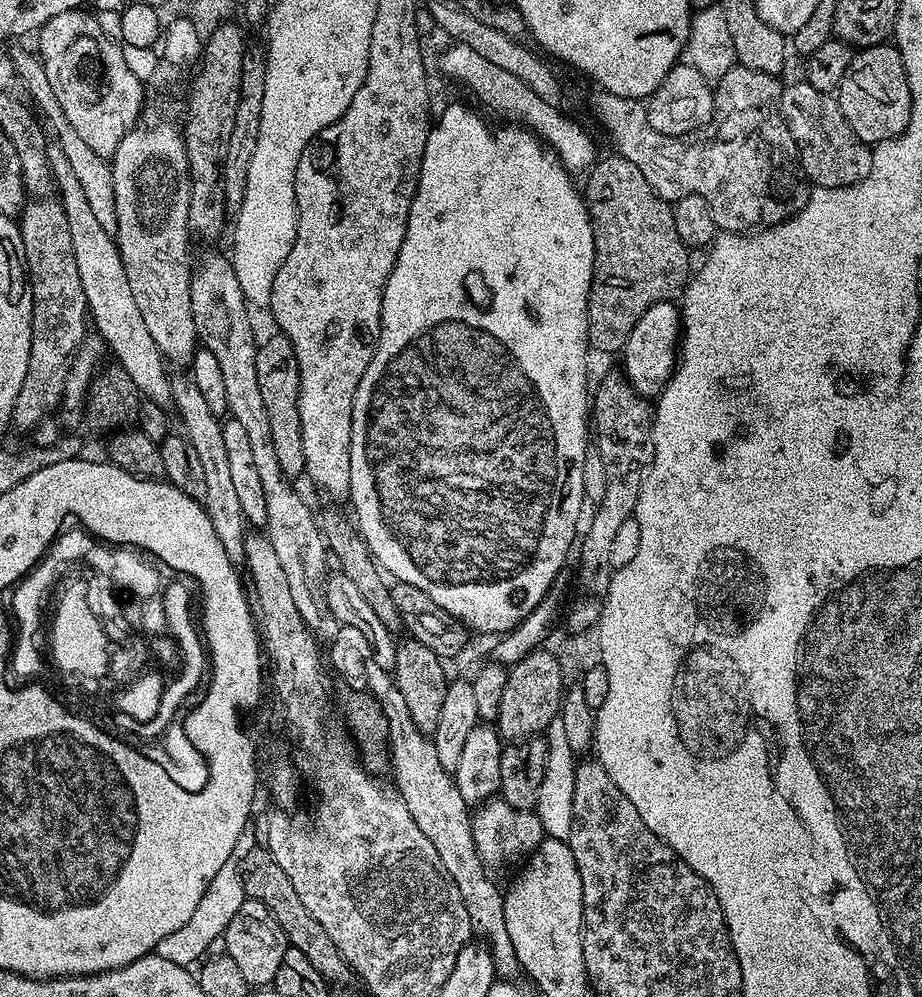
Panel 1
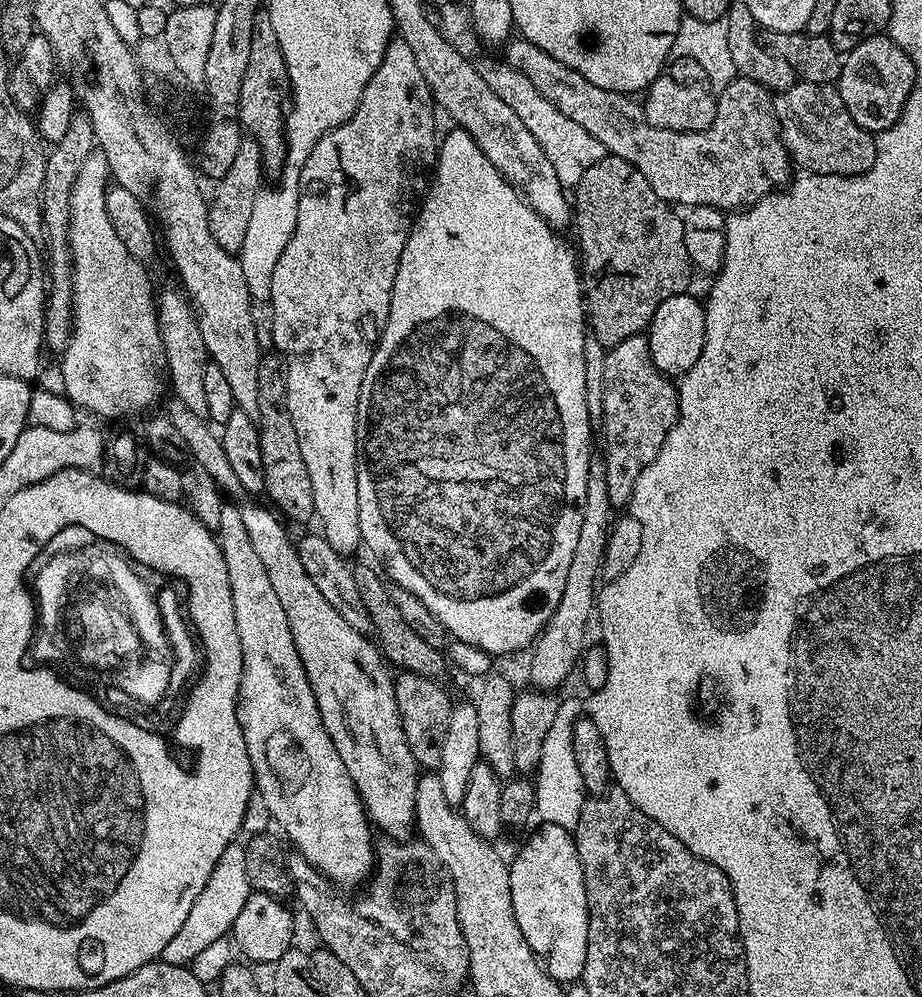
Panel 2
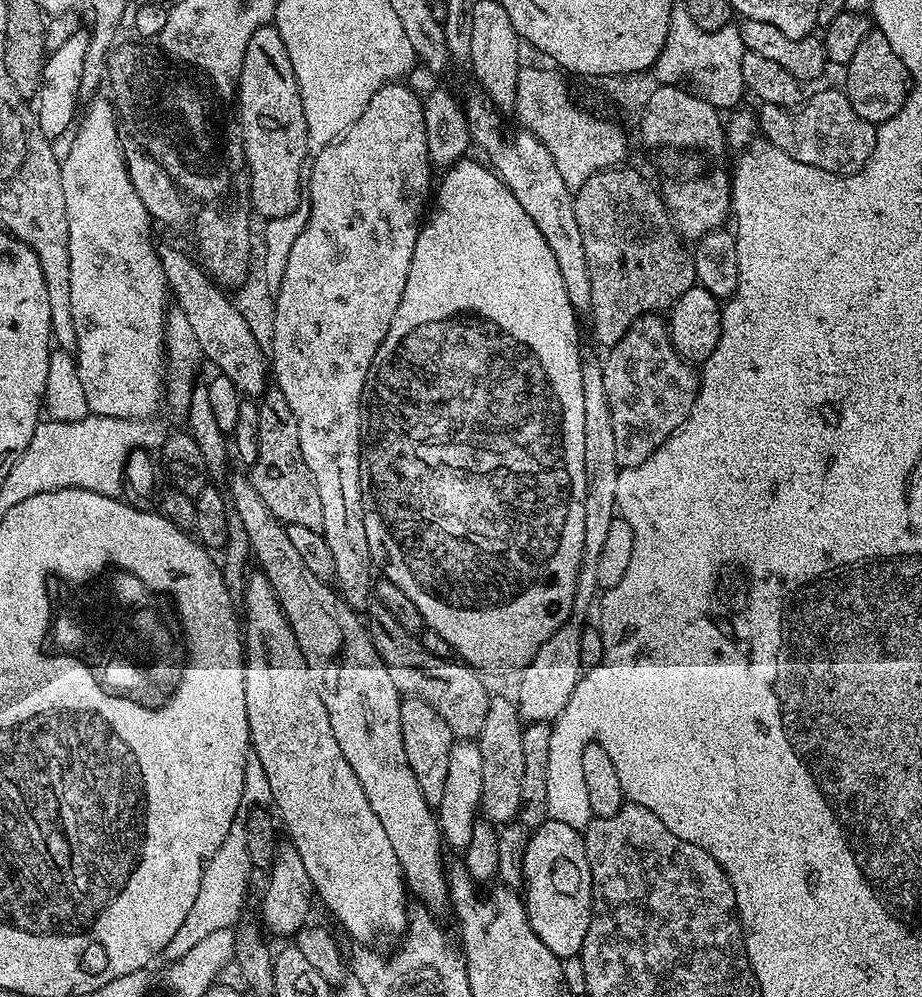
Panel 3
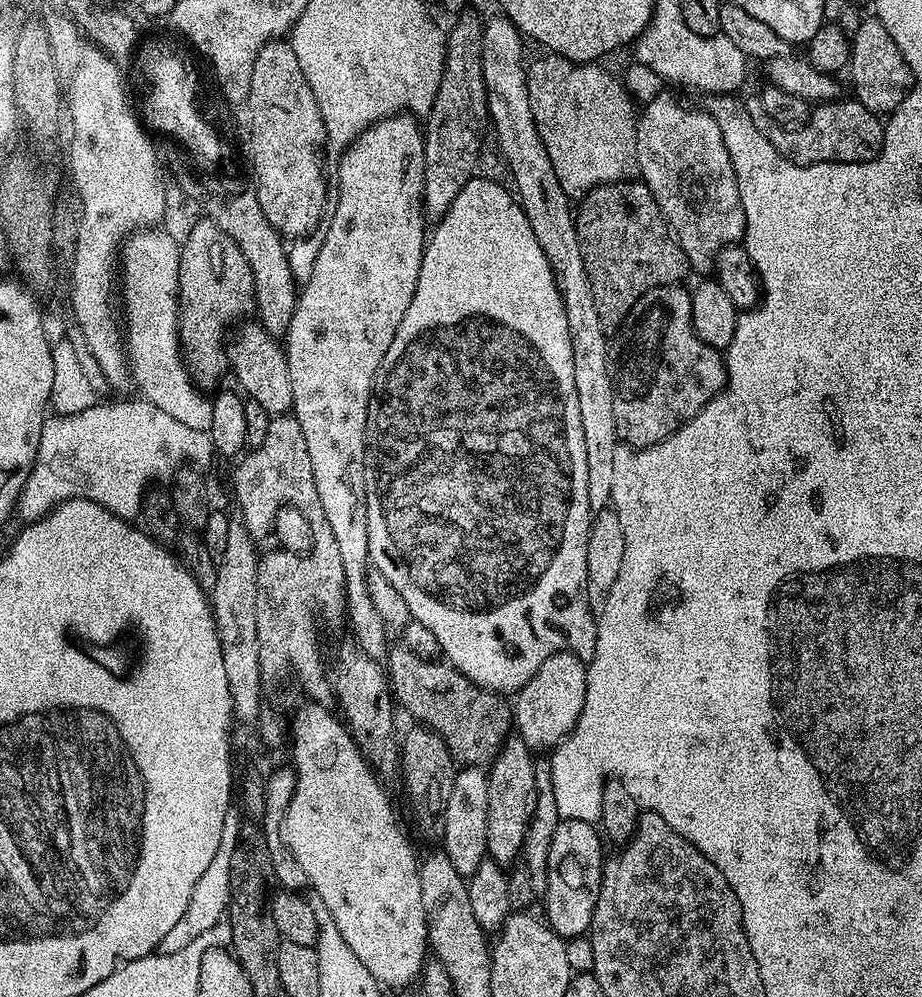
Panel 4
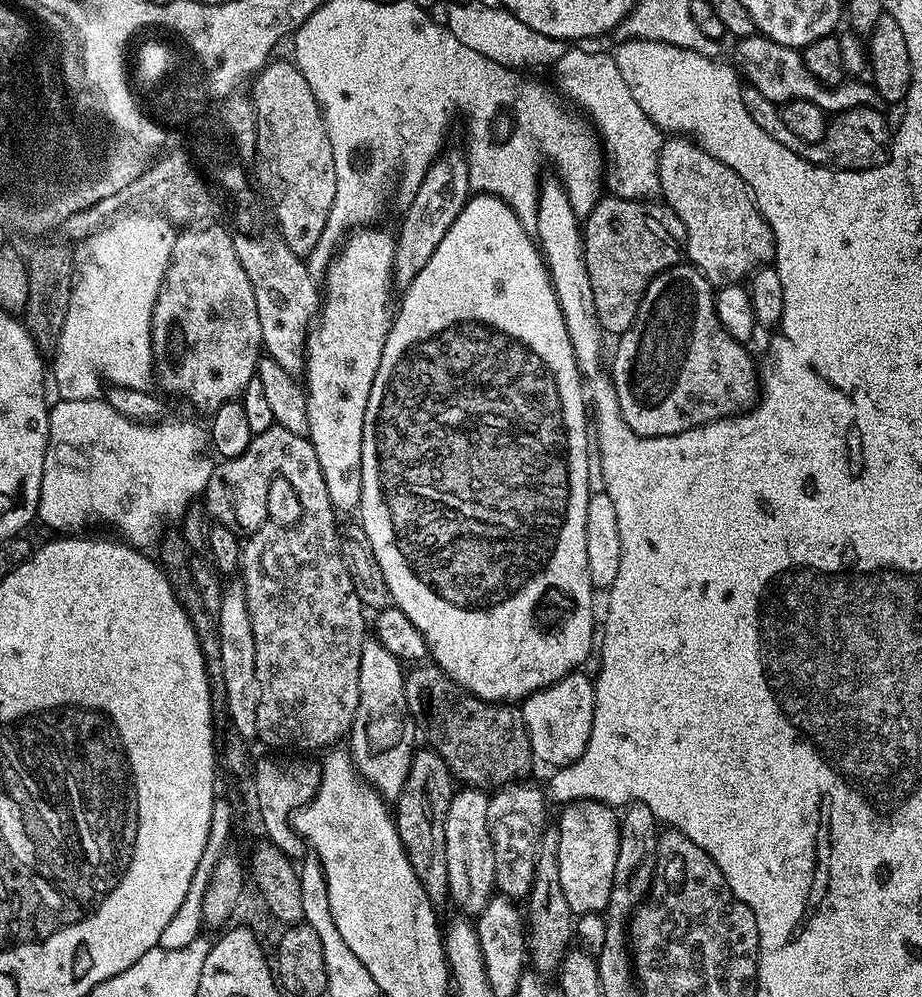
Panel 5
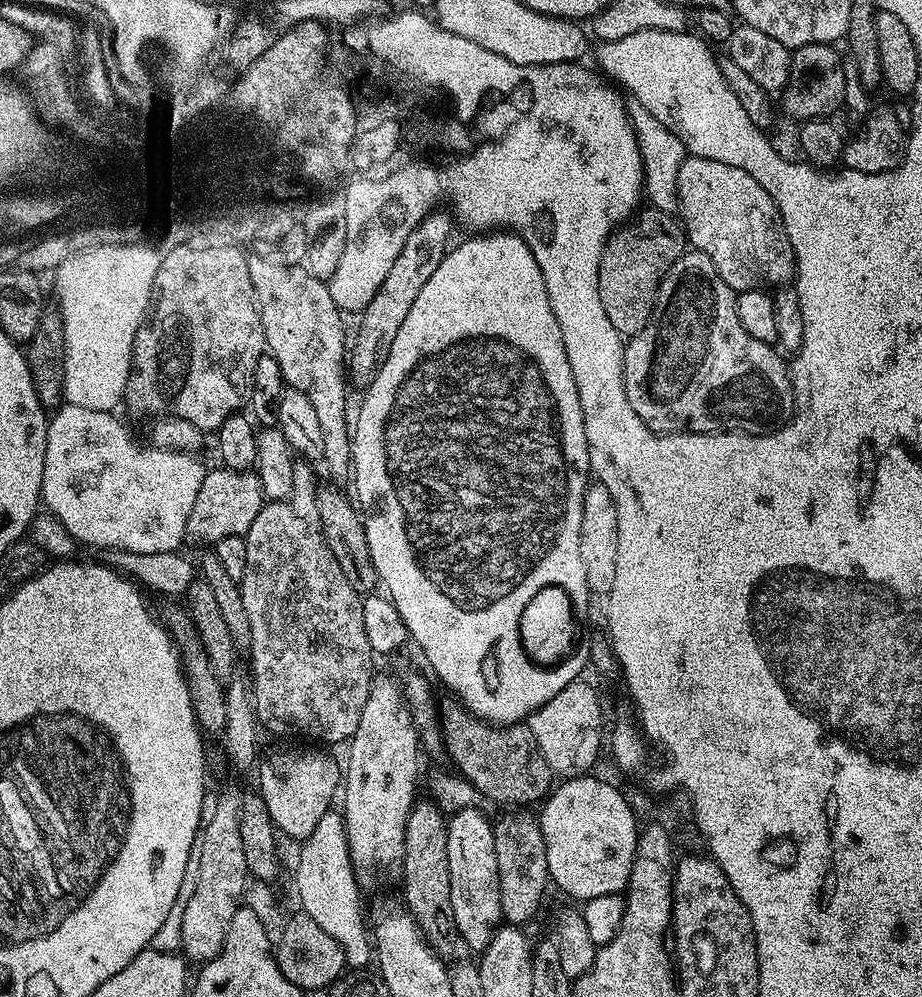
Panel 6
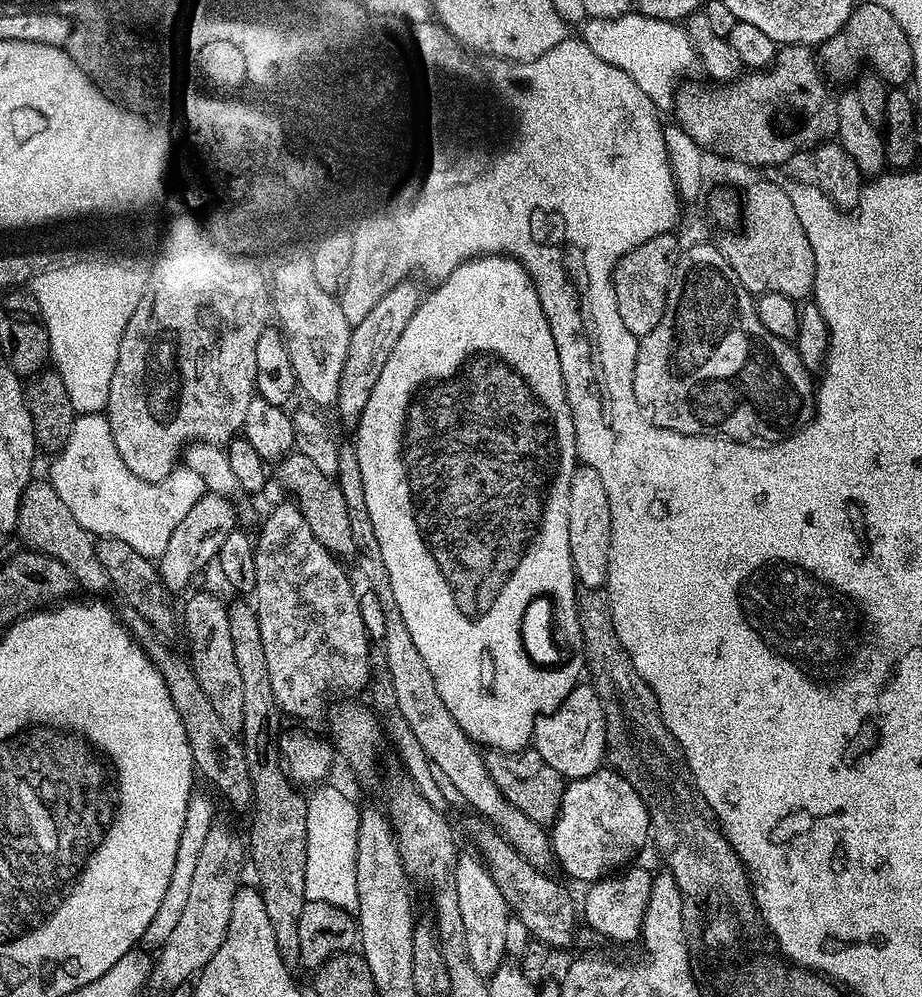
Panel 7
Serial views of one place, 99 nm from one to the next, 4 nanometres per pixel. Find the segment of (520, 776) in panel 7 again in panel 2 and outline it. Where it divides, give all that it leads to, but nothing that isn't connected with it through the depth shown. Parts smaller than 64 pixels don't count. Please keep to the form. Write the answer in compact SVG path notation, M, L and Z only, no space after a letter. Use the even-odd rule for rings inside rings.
M357 567L354 571L354 582L358 586L358 595L362 597L362 606L366 606L370 614L371 635L380 649L381 657L400 672L417 672L423 676L439 677L439 672L446 668L446 660L441 649L432 648L423 638L418 638L418 634L410 630L410 626L406 626L401 612L394 607L394 602L390 599L388 584L382 579L381 573L377 572L372 568Z

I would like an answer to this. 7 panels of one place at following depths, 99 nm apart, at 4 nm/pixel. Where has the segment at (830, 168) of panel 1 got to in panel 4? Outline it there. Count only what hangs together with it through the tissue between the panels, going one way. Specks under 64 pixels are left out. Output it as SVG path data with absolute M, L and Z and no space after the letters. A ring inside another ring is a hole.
M759 98L747 101L746 111L766 134L770 144L783 154L785 160L792 160L801 166L862 166L877 159L886 143L886 128L877 113L866 110L854 98L841 98L828 103L817 103L812 109L807 124L799 128L783 128L762 106Z

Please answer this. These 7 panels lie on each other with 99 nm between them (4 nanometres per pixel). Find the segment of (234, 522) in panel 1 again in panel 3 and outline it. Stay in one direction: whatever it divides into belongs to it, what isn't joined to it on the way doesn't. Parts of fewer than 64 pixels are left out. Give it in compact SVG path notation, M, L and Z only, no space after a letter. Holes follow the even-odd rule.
M259 570L253 572L253 576L251 573L251 575L249 575L244 582L244 594L242 600L243 603L246 602L248 605L245 606L244 610L242 608L242 639L244 642L244 681L246 682L246 718L248 719L248 739L250 741L251 751L254 753L255 763L257 760L257 762L260 763L261 770L264 771L264 780L268 783L268 792L272 795L273 802L276 803L277 809L275 808L275 811L278 813L278 816L278 811L280 811L280 816L284 819L284 828L288 831L289 836L287 839L290 841L292 846L297 848L298 855L306 868L306 874L310 876L310 881L313 883L315 895L318 897L319 903L321 900L321 902L324 903L330 911L332 911L333 918L336 919L337 922L340 923L341 926L344 927L354 939L356 939L356 942L359 942L361 945L372 946L377 943L375 940L380 939L393 940L393 942L399 941L401 937L403 937L404 931L408 929L408 917L410 915L408 898L410 899L410 892L404 883L404 871L398 862L398 854L394 854L394 846L390 846L390 838L386 838L386 830L382 830L382 822L378 822L378 814L374 814L374 809L370 806L370 801L366 799L366 790L362 790L362 782L358 782L358 774L354 774L354 770L350 770L350 762L346 762L346 758L342 754L342 746L338 746L338 742L334 739L334 730L330 730L330 718L326 714L326 706L322 706L322 698L318 698L318 690L314 690L314 681L310 678L310 670L306 670L306 658L302 658L302 650L294 638L294 630L288 625L288 619L282 610L282 606L278 602L275 590L272 589L270 582L264 577L263 572Z

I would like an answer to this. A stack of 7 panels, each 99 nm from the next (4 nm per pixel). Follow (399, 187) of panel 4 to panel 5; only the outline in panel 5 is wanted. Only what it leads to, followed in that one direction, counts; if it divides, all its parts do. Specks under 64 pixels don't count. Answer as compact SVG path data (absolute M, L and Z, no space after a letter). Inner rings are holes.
M360 226L340 248L340 253L327 265L326 279L322 284L322 303L319 315L304 344L304 369L302 387L306 393L306 418L308 439L318 454L322 466L322 478L326 478L326 490L330 490L330 502L337 513L355 513L362 494L362 426L366 418L366 402L370 398L370 386L374 386L374 374L378 374L378 362L382 362L382 350L392 329L394 319L394 256L396 236L383 232L377 226ZM365 639L358 670L358 710L350 733L350 751L361 778L389 802L399 798L406 774L410 774L412 757L418 751L418 729L406 706L405 675L405 665L394 658L382 642Z

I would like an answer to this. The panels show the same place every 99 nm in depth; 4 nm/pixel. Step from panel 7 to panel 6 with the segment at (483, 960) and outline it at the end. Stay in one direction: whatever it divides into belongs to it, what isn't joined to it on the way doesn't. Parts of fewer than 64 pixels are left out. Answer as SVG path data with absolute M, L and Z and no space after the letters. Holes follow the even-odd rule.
M479 807L451 813L448 820L448 865L450 866L450 906L454 906L454 922L461 941L464 940L476 954L484 951L493 932L501 923L499 904L498 863L494 850L493 821L487 820Z

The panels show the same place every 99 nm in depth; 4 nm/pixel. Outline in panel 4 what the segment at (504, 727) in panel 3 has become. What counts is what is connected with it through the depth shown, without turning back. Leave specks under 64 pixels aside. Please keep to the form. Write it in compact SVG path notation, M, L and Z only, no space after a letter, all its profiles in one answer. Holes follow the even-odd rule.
M512 734L505 740L499 754L487 771L487 855L501 866L511 865L523 851L526 826L532 817L536 787L535 759L531 749L519 736ZM532 755L532 756L531 756ZM512 861L512 862L511 862ZM509 863L509 864L508 864Z

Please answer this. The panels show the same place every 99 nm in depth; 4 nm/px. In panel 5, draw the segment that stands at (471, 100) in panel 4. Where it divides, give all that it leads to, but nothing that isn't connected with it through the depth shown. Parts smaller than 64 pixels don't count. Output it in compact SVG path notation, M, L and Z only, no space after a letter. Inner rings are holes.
M463 151L447 152L436 157L436 161L428 167L426 178L422 178L418 190L411 193L409 200L412 201L409 202L408 209L404 212L404 221L401 222L400 232L398 231L396 236L396 254L392 271L397 285L407 286L414 282L418 270L422 270L422 266L426 266L426 262L430 262L434 250L438 250L438 242L442 242L442 238L446 238L446 230L450 230L450 226L454 226L454 218L458 218L458 214L470 199L467 155Z

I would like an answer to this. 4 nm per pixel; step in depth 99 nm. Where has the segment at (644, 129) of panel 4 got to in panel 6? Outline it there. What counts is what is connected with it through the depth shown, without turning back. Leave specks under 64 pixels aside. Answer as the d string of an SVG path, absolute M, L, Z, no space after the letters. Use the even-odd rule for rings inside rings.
M689 155L681 163L680 169L677 171L675 180L677 192L677 202L679 204L678 216L682 221L682 227L686 233L686 240L695 251L706 254L706 258L710 258L710 262L714 262L714 270L718 270L718 274L722 278L722 282L726 282L726 286L730 286L732 291L739 294L741 292L754 292L757 290L767 289L767 284L780 284L776 286L784 286L788 279L793 279L794 273L798 268L798 258L792 252L789 233L785 232L782 223L782 212L778 207L777 201L774 199L773 193L769 192L765 185L759 184L756 179L750 175L744 168L738 166L726 166L726 162L721 160L707 160L701 156Z

